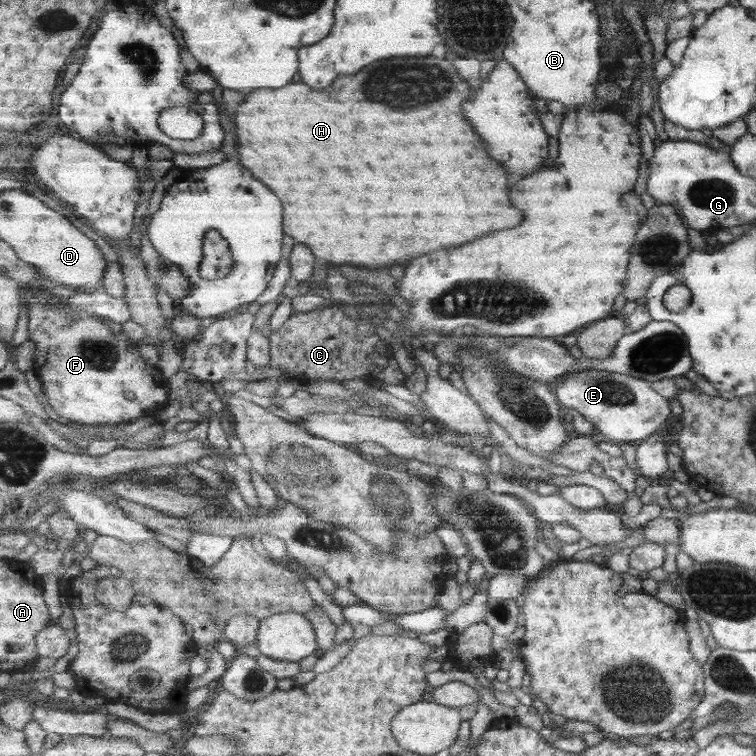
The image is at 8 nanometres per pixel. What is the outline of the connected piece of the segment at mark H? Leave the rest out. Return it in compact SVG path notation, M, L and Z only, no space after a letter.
M418 56L380 60L356 76L340 76L336 80L336 86L328 90L314 90L308 84L292 84L278 90L254 90L248 96L248 100L238 108L236 114L242 162L244 166L248 166L248 170L252 170L252 174L256 174L256 178L268 182L268 186L272 186L272 190L276 190L276 194L284 198L288 234L308 244L318 258L336 264L362 264L370 268L408 264L436 250L460 246L476 240L478 236L484 236L486 232L514 228L522 222L522 212L510 206L508 180L504 170L494 160L488 160L482 140L478 138L478 134L462 114L462 104L464 100L470 98L470 94L472 94L470 84L460 76L460 72L450 62L440 58L418 58Z

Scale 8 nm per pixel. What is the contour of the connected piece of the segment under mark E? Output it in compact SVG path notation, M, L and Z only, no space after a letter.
M604 370L574 372L558 378L552 390L563 408L580 412L593 424L598 436L614 444L644 443L672 417L668 400L652 390L651 383L628 374Z

